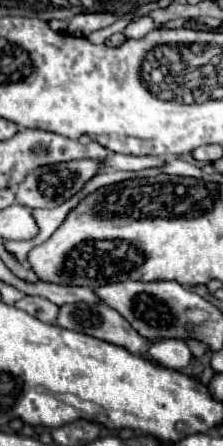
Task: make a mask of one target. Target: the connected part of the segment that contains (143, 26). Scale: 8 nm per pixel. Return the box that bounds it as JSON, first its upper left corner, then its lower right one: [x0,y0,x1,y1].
[124,16,156,38]

